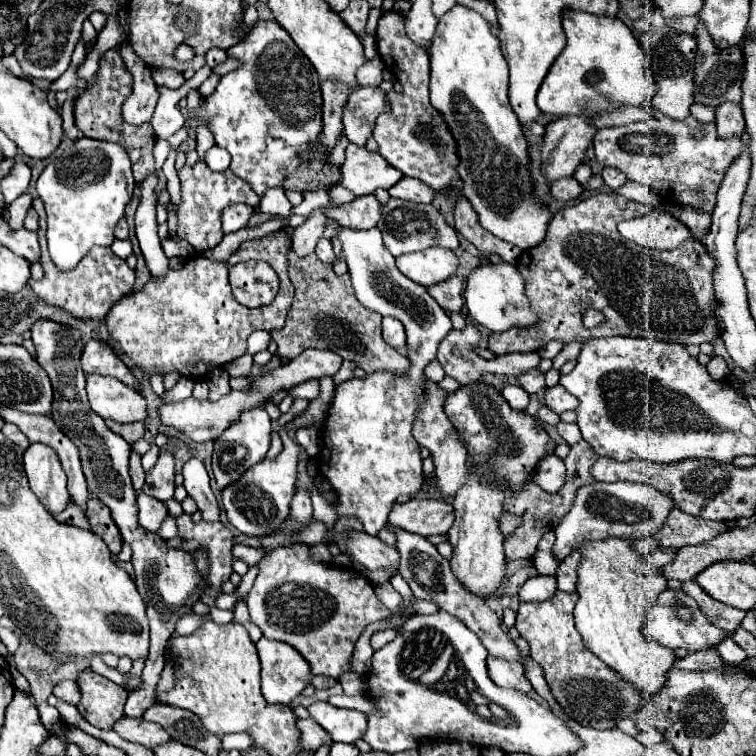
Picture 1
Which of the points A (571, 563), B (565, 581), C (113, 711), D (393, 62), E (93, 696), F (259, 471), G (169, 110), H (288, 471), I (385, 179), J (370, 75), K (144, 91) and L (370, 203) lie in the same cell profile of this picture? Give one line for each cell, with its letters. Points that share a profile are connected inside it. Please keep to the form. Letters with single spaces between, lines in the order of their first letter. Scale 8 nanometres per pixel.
A B
C E
D
F H
G
I
J
K
L

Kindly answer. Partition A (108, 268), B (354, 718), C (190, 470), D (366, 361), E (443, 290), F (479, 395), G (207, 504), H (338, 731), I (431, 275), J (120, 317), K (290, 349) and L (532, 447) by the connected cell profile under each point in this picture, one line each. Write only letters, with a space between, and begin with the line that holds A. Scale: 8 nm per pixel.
A
B H
C G
D K
E
F L
I
J

